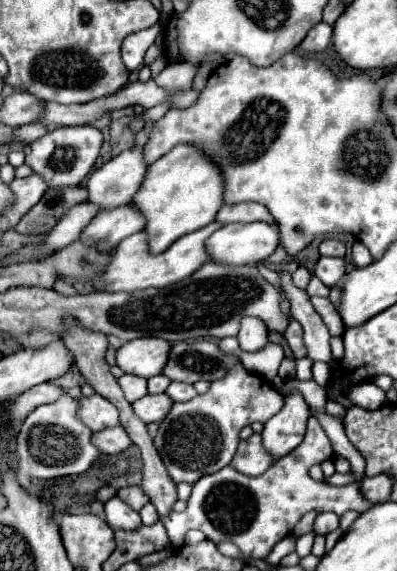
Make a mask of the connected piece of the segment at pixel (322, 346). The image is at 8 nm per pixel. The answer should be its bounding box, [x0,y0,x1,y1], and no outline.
[280,271,336,368]

